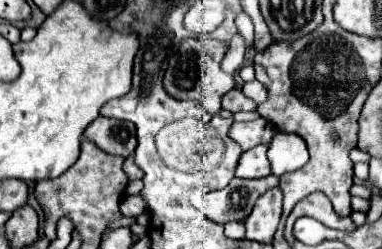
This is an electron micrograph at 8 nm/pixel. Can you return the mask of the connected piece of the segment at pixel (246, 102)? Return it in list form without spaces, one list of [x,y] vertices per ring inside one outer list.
[[[236,87],[234,91],[228,91],[222,97],[222,107],[228,109],[228,111],[232,111],[232,113],[236,113],[236,111],[254,111],[256,109],[256,103],[250,97],[246,97],[242,93],[242,89]]]

